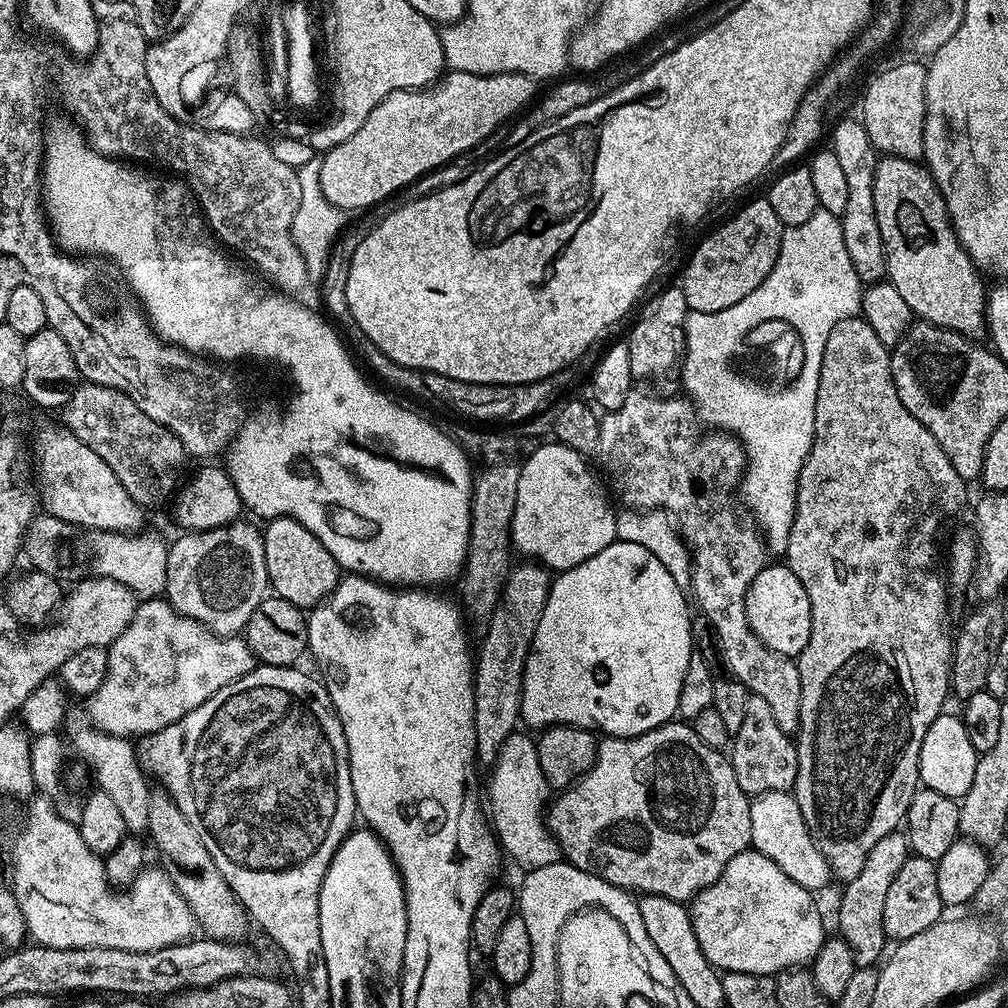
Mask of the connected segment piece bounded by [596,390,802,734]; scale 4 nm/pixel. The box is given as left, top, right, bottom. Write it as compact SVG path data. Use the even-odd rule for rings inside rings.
M633 390L626 398L626 402L622 402L622 406L618 406L618 410L613 412L604 412L600 416L600 433L598 434L598 446L596 452L600 456L600 464L604 467L603 475L608 475L607 483L612 483L611 491L616 491L615 499L621 500L624 503L623 507L628 510L663 510L668 513L669 517L674 521L683 541L690 549L692 558L692 583L690 585L690 594L694 599L694 604L698 607L699 615L705 616L712 624L712 631L715 637L715 645L722 653L722 662L729 668L731 679L742 682L748 688L749 693L758 698L764 699L770 705L770 711L774 714L774 722L778 722L778 727L782 731L792 734L795 733L796 727L800 724L800 707L802 706L802 682L798 674L798 666L796 660L791 656L783 656L774 650L770 650L770 646L766 646L758 638L758 634L754 634L754 630L750 630L750 622L746 618L746 594L750 590L750 582L754 582L754 578L761 572L770 560L770 553L767 543L762 539L761 533L755 527L751 528L746 521L740 517L741 509L738 507L738 500L734 493L737 491L738 485L744 479L744 469L746 467L746 453L743 444L736 439L730 432L723 430L704 430L708 432L700 432L701 425L698 423L696 409L691 400L681 398L679 395L662 396L659 394L651 394L647 396L646 393L640 390Z

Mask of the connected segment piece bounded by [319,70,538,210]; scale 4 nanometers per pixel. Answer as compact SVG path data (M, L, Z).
M448 70L427 88L411 88L386 94L386 98L382 98L382 102L370 110L366 122L362 122L362 127L352 137L346 138L342 146L334 146L329 152L323 153L319 161L322 194L334 207L345 210L380 204L399 188L401 191L407 189L409 184L415 184L427 172L453 163L463 152L478 147L495 128L502 127L504 123L507 125L513 118L519 117L537 99L536 88L537 81L521 72L483 76Z

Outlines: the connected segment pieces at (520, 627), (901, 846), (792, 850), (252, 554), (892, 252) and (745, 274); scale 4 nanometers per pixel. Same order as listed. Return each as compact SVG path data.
M520 562L508 573L504 590L500 593L500 603L492 611L486 627L483 629L484 641L478 644L478 655L474 660L476 685L474 686L474 726L476 727L476 759L481 765L497 763L500 748L517 731L521 723L520 703L522 702L522 678L530 646L534 642L534 634L538 630L538 618L542 618L542 610L548 601L550 572L539 562Z
M903 831L886 834L886 838L881 838L874 845L874 850L870 850L862 870L858 870L856 877L843 885L840 913L836 916L840 923L838 932L848 943L850 950L854 950L857 968L871 968L877 963L876 959L879 961L885 955L886 937L882 926L882 910L886 907L886 890L890 890L898 870L902 870L902 862L906 862L909 855L908 837Z
M791 791L767 792L761 796L753 796L750 800L750 834L751 847L757 852L766 854L782 871L790 874L798 886L809 890L824 888L828 880L833 879L832 869L828 867L826 858L818 850L814 838L808 833L806 822L802 818L802 810L798 810L798 802Z
M237 518L231 524L204 531L185 531L168 544L163 595L175 612L192 618L218 636L243 633L250 614L269 595L264 534Z
M881 155L876 161L876 173L874 174L874 210L878 218L878 230L882 234L882 246L884 247L884 266L886 269L886 280L902 294L902 302L910 306L913 317L919 318L925 324L942 326L946 330L954 330L958 334L968 337L970 340L979 341L980 335L983 337L986 332L986 287L980 279L981 273L976 264L968 255L964 247L958 242L956 232L952 229L952 220L948 216L948 207L934 182L934 178L928 173L927 167L923 163L907 160L905 156L885 156Z
M766 198L752 200L740 208L721 228L716 228L696 249L684 268L684 277L678 287L686 294L689 309L694 312L717 312L742 302L754 286L770 274L780 253L785 225L780 223L774 206Z

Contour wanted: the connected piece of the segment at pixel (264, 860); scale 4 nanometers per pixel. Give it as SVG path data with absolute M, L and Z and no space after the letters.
M260 664L251 668L242 678L230 682L230 686L222 686L218 694L206 698L198 710L190 710L178 722L166 726L162 730L143 737L138 744L138 761L140 767L149 777L161 780L163 791L169 800L176 805L176 809L183 814L186 822L198 834L202 840L202 846L210 850L210 858L214 860L214 866L222 874L222 878L230 886L230 890L240 899L245 912L260 928L264 928L263 935L271 940L280 949L285 961L292 960L296 968L304 968L308 960L317 959L322 950L322 942L318 935L320 928L320 915L318 914L318 902L320 901L320 887L326 878L326 870L349 832L353 831L358 813L356 799L354 798L354 786L350 782L350 766L348 765L348 747L342 730L342 722L330 702L328 692L323 683L315 675L307 676L299 672L299 667L289 666L279 668L273 664Z

